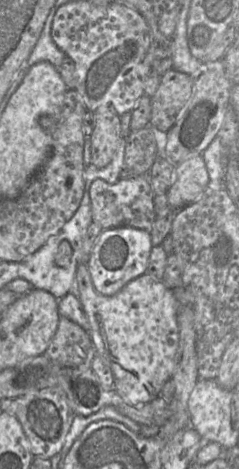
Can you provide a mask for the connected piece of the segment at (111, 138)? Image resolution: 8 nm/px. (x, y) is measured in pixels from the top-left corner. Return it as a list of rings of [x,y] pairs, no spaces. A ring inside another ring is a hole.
[[[101,106],[94,112],[95,125],[90,136],[91,164],[101,169],[112,160],[121,137],[121,119],[112,107]]]

